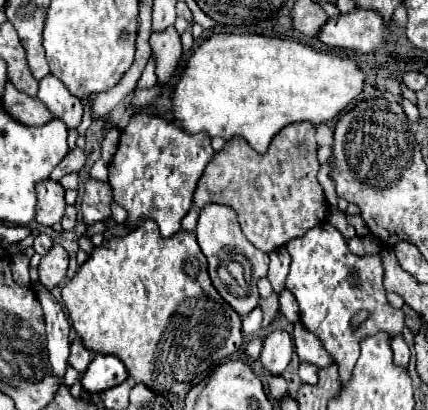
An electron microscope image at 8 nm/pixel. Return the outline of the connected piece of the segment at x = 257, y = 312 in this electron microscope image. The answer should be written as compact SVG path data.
M257 306L253 312L249 312L249 314L243 318L243 336L259 332L259 330L261 330L261 320L263 320L263 312L261 312L261 308Z

